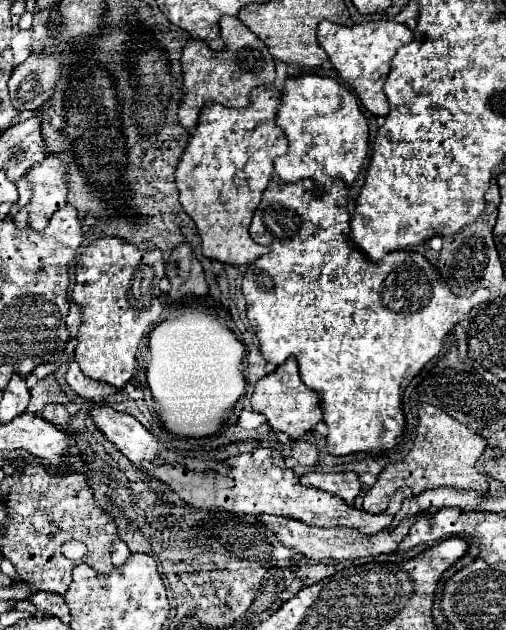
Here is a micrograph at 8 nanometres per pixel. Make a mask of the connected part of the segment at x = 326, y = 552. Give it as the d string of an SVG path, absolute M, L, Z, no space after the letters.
M258 515L260 523L268 529L272 529L272 533L278 537L278 541L286 547L292 547L296 551L300 551L304 557L310 559L336 559L336 561L344 561L344 559L356 559L356 557L368 557L368 555L380 555L380 553L390 553L396 551L396 547L400 545L400 541L404 539L404 535L408 533L408 527L412 527L412 523L416 519L408 519L408 523L400 523L398 527L394 527L392 531L384 531L378 535L364 535L356 529L348 529L348 527L330 527L330 529L322 529L322 527L308 527L304 523L296 523L296 519L284 519L284 517L272 517L272 515Z

